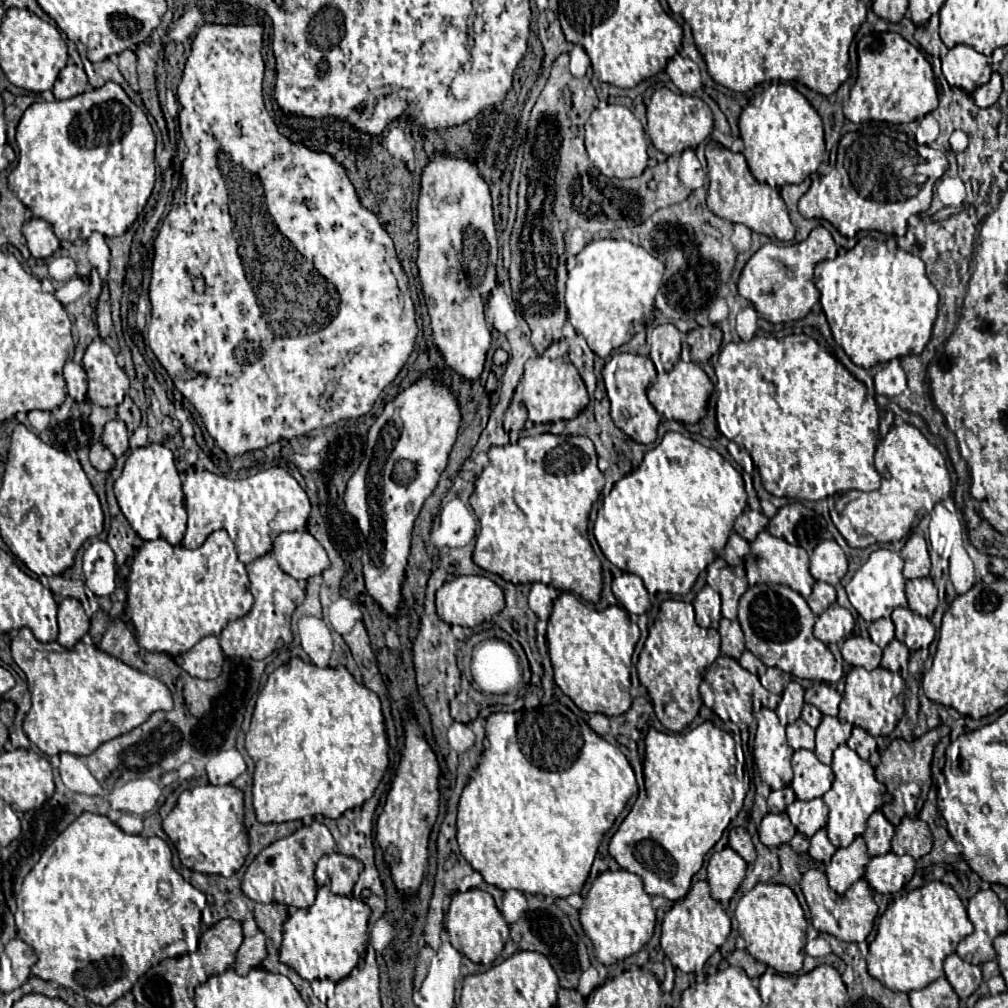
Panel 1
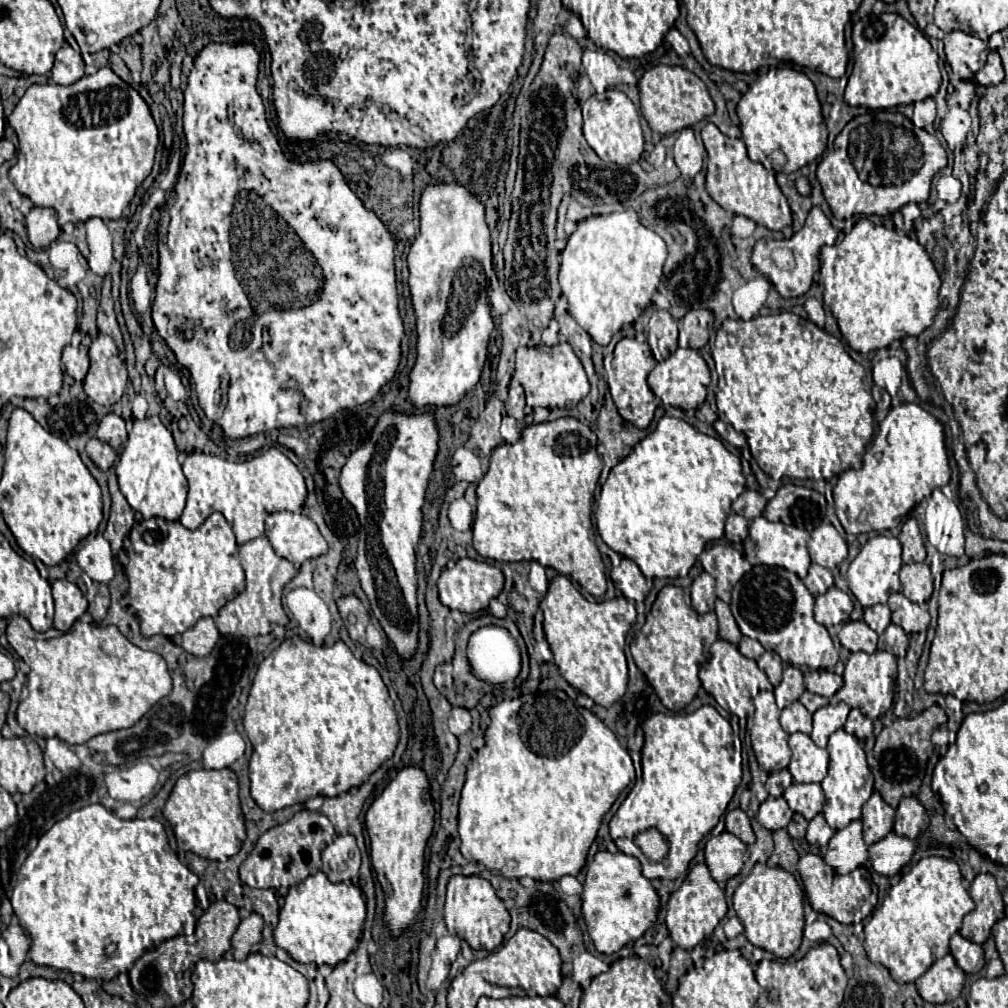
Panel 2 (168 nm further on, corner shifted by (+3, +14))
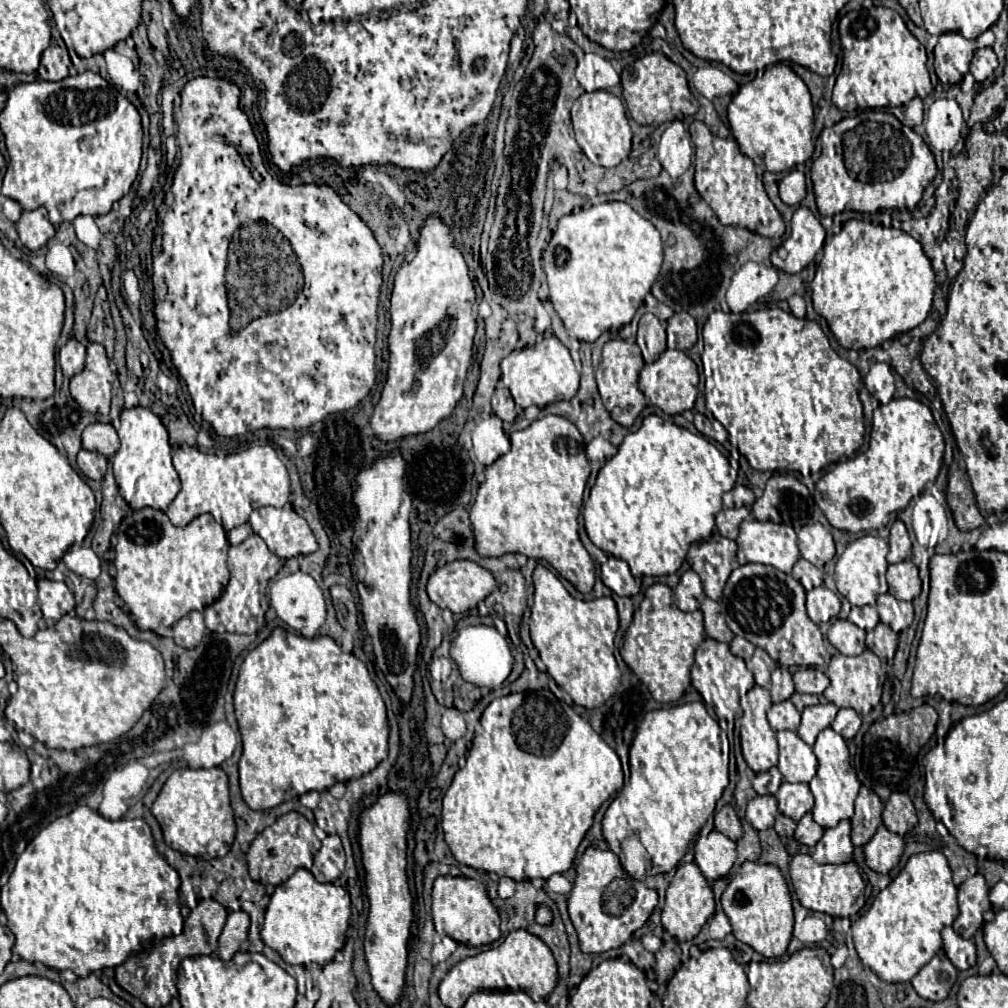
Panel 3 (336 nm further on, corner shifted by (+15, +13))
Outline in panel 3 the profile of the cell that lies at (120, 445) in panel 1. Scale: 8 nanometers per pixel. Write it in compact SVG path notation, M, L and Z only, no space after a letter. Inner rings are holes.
M91 423L83 431L83 449L113 457L119 449L119 437L111 423Z

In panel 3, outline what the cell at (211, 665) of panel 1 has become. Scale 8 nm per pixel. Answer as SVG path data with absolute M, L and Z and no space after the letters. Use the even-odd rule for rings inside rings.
M189 611L185 617L181 617L173 625L173 637L175 643L187 649L193 649L205 635L205 623L203 615L199 611Z

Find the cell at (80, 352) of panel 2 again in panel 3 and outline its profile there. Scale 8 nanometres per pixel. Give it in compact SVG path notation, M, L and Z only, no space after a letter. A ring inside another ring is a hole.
M69 339L67 345L59 349L59 365L65 377L73 377L85 367L85 345L77 339Z

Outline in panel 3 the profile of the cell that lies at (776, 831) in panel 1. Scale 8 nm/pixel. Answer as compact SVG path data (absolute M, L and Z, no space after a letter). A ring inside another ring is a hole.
M755 795L747 803L747 821L757 829L769 829L775 823L775 817L779 815L777 799L773 795Z

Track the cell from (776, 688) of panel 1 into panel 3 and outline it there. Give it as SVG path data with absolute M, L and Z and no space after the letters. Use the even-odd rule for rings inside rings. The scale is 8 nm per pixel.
M757 651L747 662L748 669L755 675L755 683L769 689L771 685L771 665L765 651Z

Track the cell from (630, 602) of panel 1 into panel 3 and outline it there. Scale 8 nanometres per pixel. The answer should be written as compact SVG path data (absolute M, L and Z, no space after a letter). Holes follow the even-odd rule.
M609 557L609 561L601 565L601 579L609 589L613 589L621 597L631 597L639 593L639 587L629 571L629 565L623 559Z

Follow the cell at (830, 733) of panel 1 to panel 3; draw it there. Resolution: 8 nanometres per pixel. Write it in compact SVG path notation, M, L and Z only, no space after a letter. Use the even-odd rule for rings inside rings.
M819 703L813 707L805 707L805 711L801 713L801 725L797 729L799 737L807 745L813 745L817 733L833 723L838 711L833 703Z

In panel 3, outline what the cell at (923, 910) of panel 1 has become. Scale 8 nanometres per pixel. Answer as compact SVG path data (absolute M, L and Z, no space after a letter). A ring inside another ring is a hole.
M941 851L917 853L907 861L901 873L875 897L869 911L851 923L853 943L863 965L869 967L879 979L889 983L911 981L919 973L919 969L927 965L933 959L933 955L941 949L941 929L951 925L957 915L957 887L951 881L951 869L947 865L945 855Z

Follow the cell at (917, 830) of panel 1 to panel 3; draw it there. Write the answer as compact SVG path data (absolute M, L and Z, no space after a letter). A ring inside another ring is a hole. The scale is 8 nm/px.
M897 791L893 797L889 797L883 811L883 825L897 835L905 835L917 825L917 813L907 793Z

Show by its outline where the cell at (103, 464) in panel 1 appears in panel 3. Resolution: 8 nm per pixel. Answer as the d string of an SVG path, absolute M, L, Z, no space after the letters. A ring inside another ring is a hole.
M81 449L77 455L77 465L83 471L83 475L93 481L103 481L107 471L107 459L95 451Z

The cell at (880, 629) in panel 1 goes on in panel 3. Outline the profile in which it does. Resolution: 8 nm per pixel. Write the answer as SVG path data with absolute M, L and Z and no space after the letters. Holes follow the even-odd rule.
M865 605L865 607L851 607L851 613L849 613L849 621L855 623L857 627L869 631L873 629L877 623L879 623L879 613L873 605Z

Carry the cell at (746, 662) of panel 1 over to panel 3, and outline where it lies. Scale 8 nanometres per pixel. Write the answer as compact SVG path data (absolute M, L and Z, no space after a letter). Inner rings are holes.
M735 637L735 639L731 641L731 653L737 655L737 657L741 657L741 659L745 659L745 661L751 659L753 651L755 651L755 645L749 643L749 641L743 639L743 637Z

